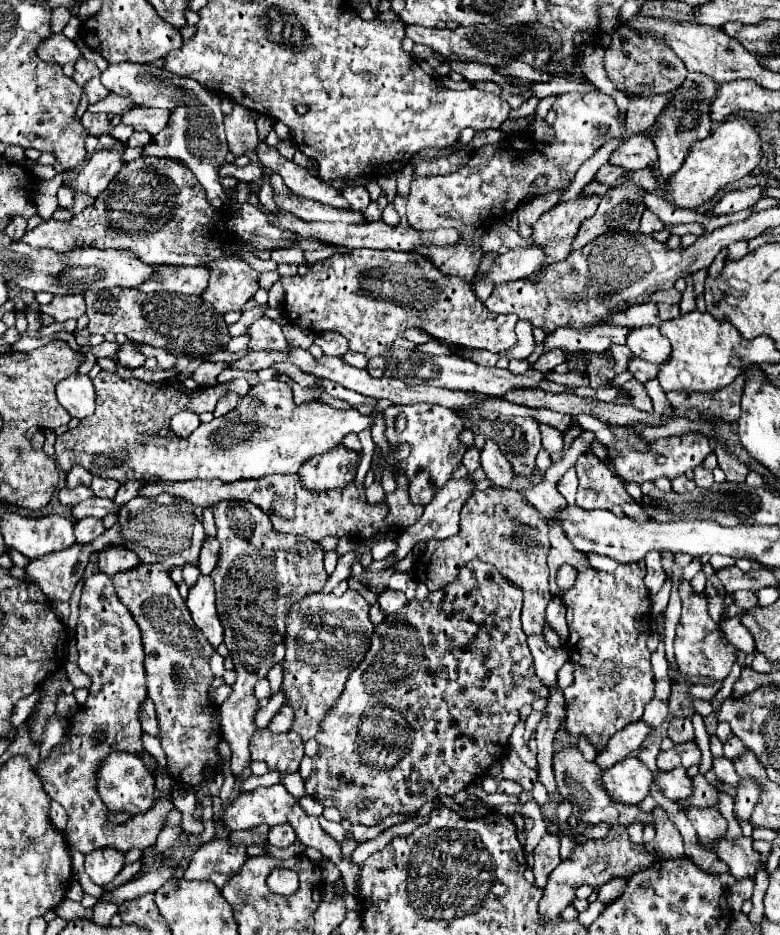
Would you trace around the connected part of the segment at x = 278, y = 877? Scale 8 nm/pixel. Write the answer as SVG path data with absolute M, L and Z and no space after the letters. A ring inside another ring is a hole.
M273 869L273 873L267 879L267 885L269 885L269 889L273 893L293 895L299 889L299 879L297 879L297 873L295 871L289 871L289 869ZM271 879L273 879L273 885L271 885Z

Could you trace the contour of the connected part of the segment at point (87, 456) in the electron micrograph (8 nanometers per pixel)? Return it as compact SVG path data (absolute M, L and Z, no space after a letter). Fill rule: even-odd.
M105 369L93 379L95 385L95 413L81 419L75 429L65 431L55 441L55 457L59 469L65 473L81 465L93 477L117 479L125 483L129 479L141 481L189 481L189 479L221 479L221 481L241 481L241 479L259 479L273 473L297 473L301 463L315 455L323 455L341 443L341 439L349 433L361 433L363 429L371 429L373 417L363 415L357 409L335 409L331 405L319 401L307 401L303 405L295 405L291 397L291 389L281 381L265 381L251 389L251 393L243 399L243 403L225 417L213 419L211 423L201 423L191 437L179 439L169 431L169 419L179 411L205 413L213 411L215 403L227 395L225 389L217 387L195 387L187 389L179 381L169 383L145 383L135 377L123 379L117 373L109 373ZM259 397L263 401L261 407L251 407L249 399Z

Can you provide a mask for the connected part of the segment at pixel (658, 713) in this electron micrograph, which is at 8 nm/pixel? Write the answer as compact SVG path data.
M651 701L647 707L645 707L645 713L643 713L643 723L647 723L649 727L657 727L663 723L663 719L667 717L669 713L669 705L663 703L663 701Z

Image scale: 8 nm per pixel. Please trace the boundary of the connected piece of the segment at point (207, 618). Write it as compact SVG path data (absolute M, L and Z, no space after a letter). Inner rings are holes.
M199 575L197 585L189 589L187 607L193 615L193 623L197 623L201 633L209 639L211 647L217 649L223 643L223 627L217 617L215 589L213 579L209 575Z

